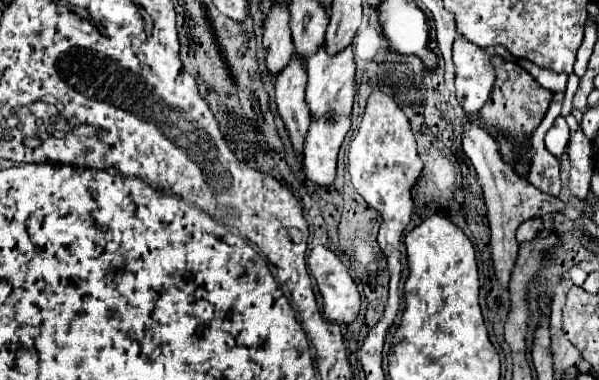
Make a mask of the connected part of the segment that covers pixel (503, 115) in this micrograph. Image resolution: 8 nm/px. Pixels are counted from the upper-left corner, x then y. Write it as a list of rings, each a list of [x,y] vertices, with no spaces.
[[[493,56],[491,60],[493,60],[495,72],[497,72],[497,80],[495,80],[493,92],[491,92],[489,100],[485,102],[485,106],[481,108],[479,116],[487,126],[495,126],[511,140],[517,140],[519,148],[525,154],[529,154],[529,136],[541,124],[541,120],[551,104],[553,94],[549,90],[545,90],[543,86],[539,86],[535,82],[535,78],[527,70],[523,70],[517,62],[507,62],[501,56]]]

